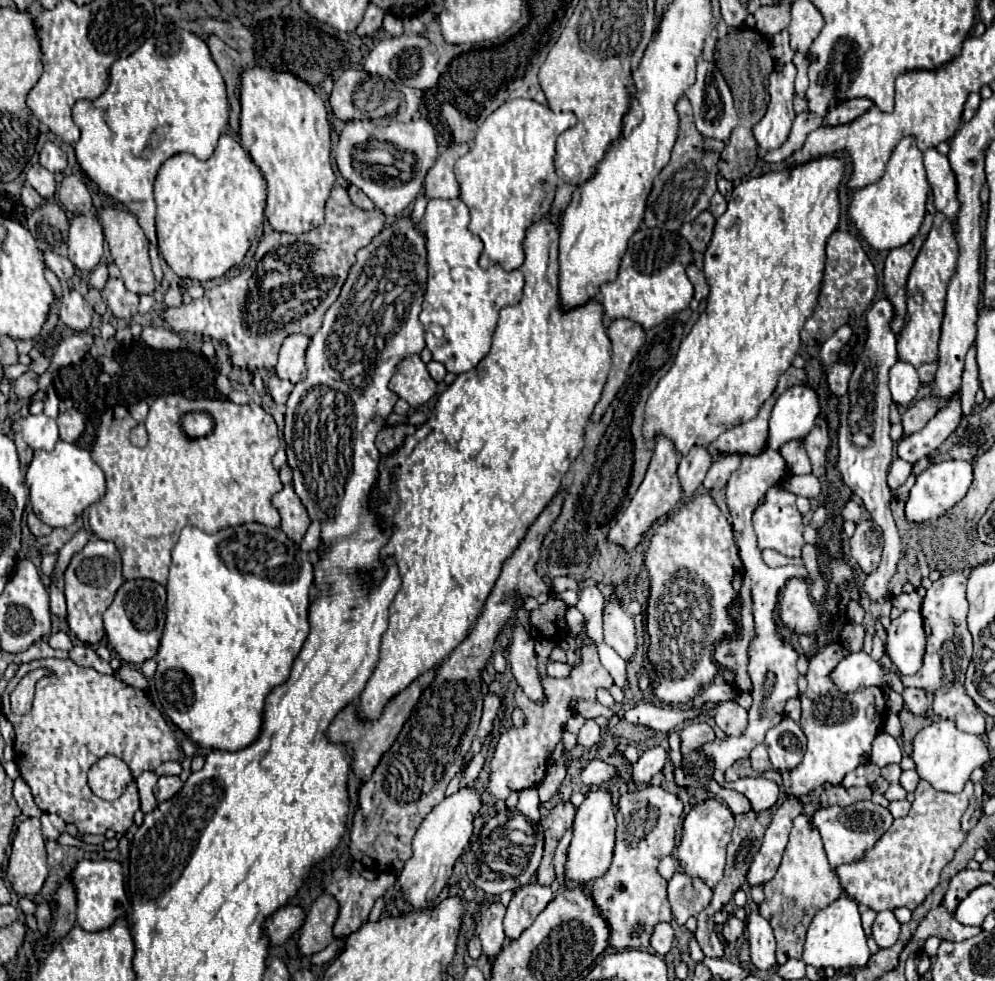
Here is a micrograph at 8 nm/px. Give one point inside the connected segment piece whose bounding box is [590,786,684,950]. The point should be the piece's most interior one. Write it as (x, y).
(632, 890)

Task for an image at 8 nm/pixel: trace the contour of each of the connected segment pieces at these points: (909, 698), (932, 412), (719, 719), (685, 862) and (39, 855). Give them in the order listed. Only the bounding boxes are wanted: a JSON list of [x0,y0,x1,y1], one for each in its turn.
[[902,688,930,716],[900,398,946,436],[714,700,748,732],[678,800,734,890],[8,818,48,898]]

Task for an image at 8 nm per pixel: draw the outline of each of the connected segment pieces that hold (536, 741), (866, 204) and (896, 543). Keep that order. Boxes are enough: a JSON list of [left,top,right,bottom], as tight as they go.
[[486,636,614,798],[848,138,928,250],[838,298,902,602]]

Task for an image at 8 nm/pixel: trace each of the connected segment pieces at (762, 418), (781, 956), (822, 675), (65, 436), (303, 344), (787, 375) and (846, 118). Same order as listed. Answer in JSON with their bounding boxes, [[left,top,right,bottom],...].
[[714,398,776,454],[758,814,842,964],[780,644,886,798],[58,410,84,442],[276,334,310,384],[772,366,806,396],[822,98,872,126]]

